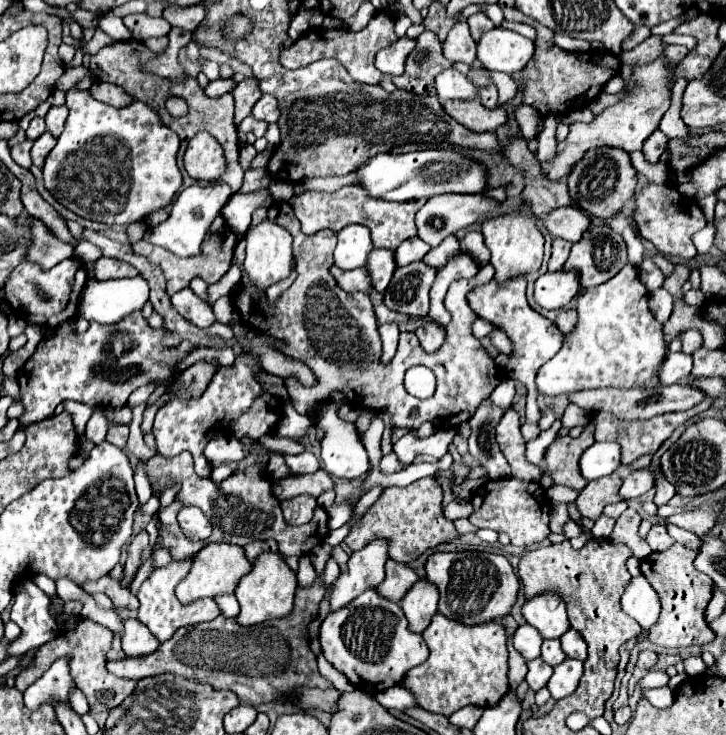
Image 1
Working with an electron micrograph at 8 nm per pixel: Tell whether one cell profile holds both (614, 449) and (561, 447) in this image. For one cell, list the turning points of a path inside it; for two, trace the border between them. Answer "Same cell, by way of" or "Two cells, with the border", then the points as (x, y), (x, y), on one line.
Two cells, with the border (589, 482), (582, 478), (582, 474), (580, 474), (579, 461), (582, 454), (595, 441)

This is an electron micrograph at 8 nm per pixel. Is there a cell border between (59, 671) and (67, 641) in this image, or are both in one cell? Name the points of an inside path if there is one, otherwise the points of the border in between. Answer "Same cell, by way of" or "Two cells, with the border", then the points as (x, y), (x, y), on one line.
Two cells, with the border (23, 691), (28, 686), (31, 686), (52, 665), (53, 661), (64, 656), (71, 658), (69, 665), (75, 689)

